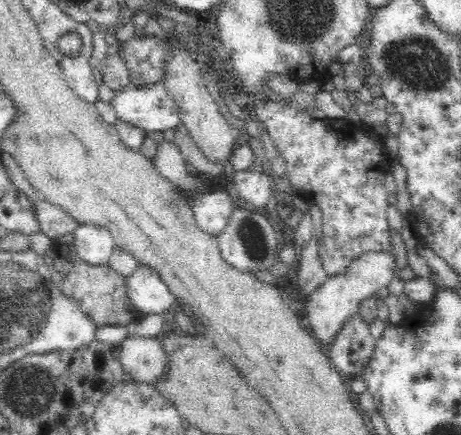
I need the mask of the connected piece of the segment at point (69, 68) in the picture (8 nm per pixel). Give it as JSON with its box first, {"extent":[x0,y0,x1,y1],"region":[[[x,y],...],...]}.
{"extent":[58,55,98,104],"region":[[[83,55],[74,59],[63,56],[58,65],[61,66],[66,82],[75,94],[83,98],[88,104],[93,104],[98,100],[98,85],[93,78],[93,69],[90,66],[89,58]]]}

